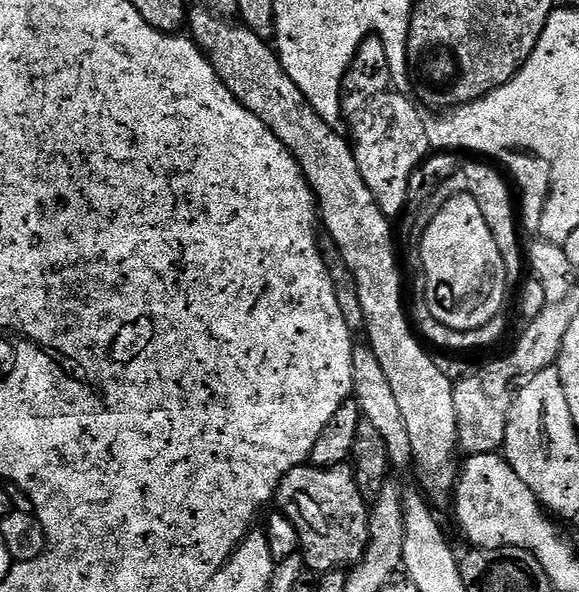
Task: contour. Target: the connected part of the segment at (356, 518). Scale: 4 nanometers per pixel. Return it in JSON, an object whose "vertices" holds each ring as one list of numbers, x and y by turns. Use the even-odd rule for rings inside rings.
{"vertices":[[308,462,301,464,299,468,284,475,276,488,274,504,279,512,290,518,290,522,294,522,294,530,298,530,304,567,309,573,323,574,333,570,348,570,364,557,364,551,368,549,370,504,362,498,358,490,356,473,348,464,339,464,333,468,313,468]]}

